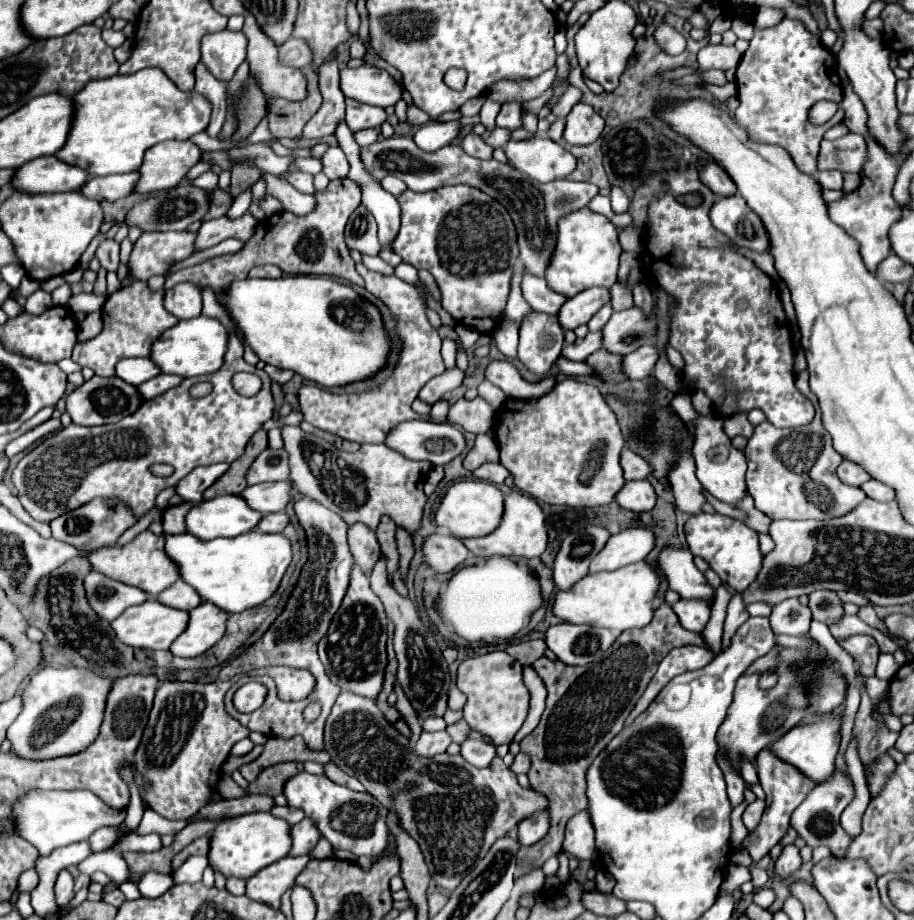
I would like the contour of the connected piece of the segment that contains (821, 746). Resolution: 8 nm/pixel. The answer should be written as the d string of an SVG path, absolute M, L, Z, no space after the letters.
M834 709L830 713L812 713L800 725L796 725L796 729L788 731L784 739L778 739L770 747L770 751L776 751L776 755L780 755L780 759L784 759L786 763L800 767L800 771L804 771L804 775L808 775L810 779L816 779L816 783L822 783L834 773L834 757L840 747L842 717L844 717L842 709Z

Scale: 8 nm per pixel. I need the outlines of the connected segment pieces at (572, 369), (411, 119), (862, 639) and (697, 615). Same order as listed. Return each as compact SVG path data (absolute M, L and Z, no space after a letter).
M560 357L556 363L558 363L560 371L566 373L566 375L578 375L578 377L592 377L592 375L596 375L596 371L588 363L584 363L584 361L570 361L570 359Z
M409 105L407 109L407 124L411 126L421 126L430 120L430 116L416 107Z
M852 635L848 637L842 647L854 657L856 669L864 677L872 677L878 663L878 645L870 635Z
M678 601L672 605L674 613L678 615L680 623L688 631L700 633L708 619L710 619L710 605L708 603L696 603L696 601Z

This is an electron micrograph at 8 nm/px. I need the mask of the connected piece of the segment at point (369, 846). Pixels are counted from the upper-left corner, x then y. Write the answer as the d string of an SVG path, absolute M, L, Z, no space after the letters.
M302 771L288 779L284 785L284 795L288 797L288 805L302 809L306 817L316 819L322 837L328 839L334 847L348 849L356 857L366 855L372 859L378 859L386 853L390 845L390 827L386 823L388 809L370 793L350 791L348 787L336 785L326 777Z

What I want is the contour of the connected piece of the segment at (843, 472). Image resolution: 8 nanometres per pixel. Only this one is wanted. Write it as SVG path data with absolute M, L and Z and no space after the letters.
M844 459L844 461L840 463L840 467L838 467L838 477L840 477L844 483L856 485L856 487L860 487L862 483L866 483L866 481L870 479L870 475L868 475L858 463L848 461L848 459Z

